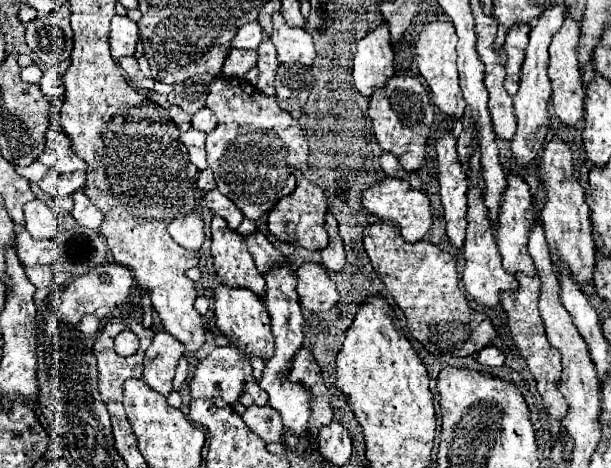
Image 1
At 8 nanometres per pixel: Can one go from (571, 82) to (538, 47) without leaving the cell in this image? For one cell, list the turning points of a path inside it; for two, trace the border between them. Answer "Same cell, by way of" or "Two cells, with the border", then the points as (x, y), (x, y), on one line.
Two cells, with the border (551, 100), (551, 82), (548, 76), (549, 47), (552, 36), (562, 28), (566, 16), (569, 15)

